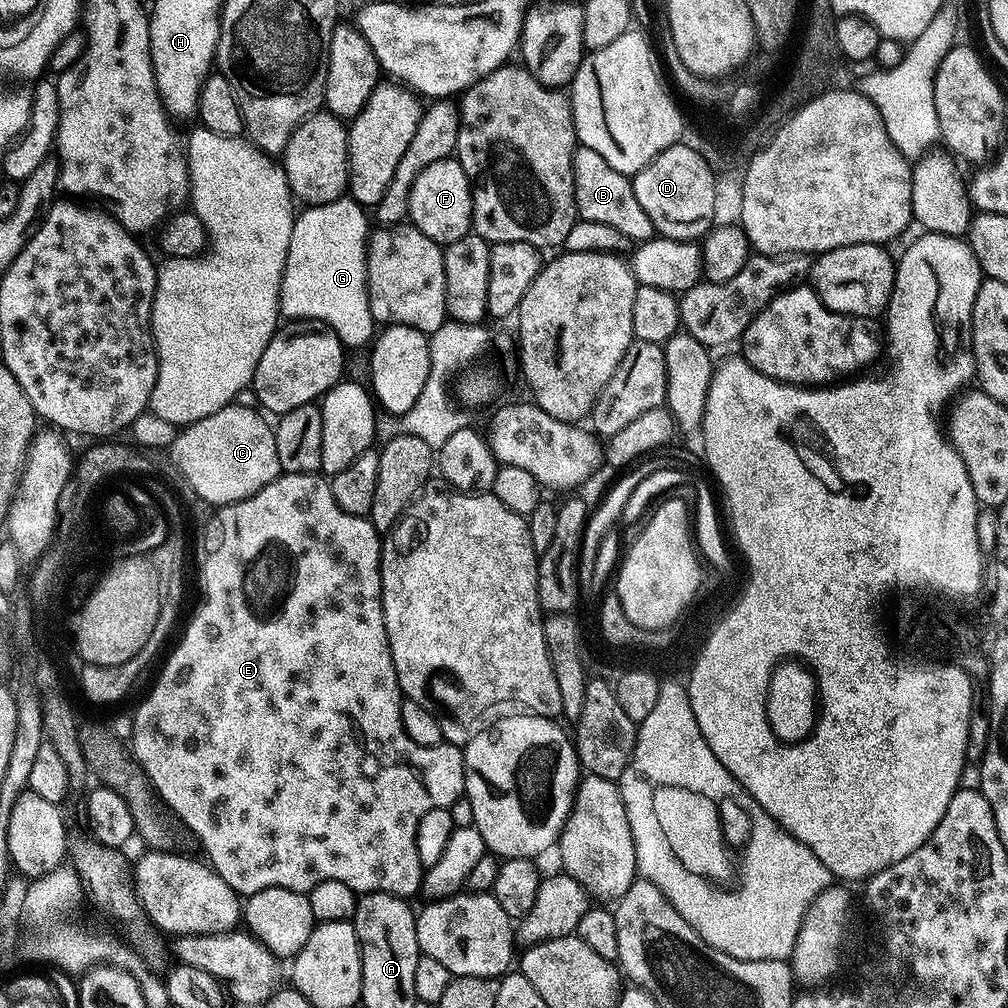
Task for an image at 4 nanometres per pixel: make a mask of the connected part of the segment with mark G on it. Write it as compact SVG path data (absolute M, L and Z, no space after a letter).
M351 198L331 200L325 204L314 204L294 219L294 230L290 234L290 250L280 283L280 311L292 320L321 320L338 334L345 349L360 348L373 339L374 321L368 301L368 238L370 227L364 217L365 209Z

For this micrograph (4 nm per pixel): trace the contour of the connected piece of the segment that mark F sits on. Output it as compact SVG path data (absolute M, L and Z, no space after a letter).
M455 158L430 162L414 182L408 195L408 220L426 238L447 246L472 232L472 184Z

